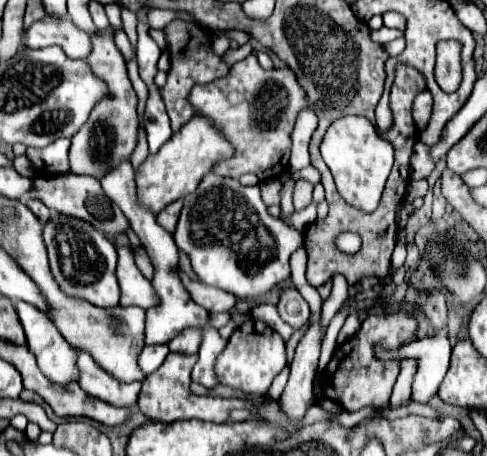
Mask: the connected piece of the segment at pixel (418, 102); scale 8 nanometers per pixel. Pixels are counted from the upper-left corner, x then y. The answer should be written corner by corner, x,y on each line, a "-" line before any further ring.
421,91
415,97
412,104
412,117
415,119
415,125
419,129
423,129
429,121
433,106
433,98
429,91

